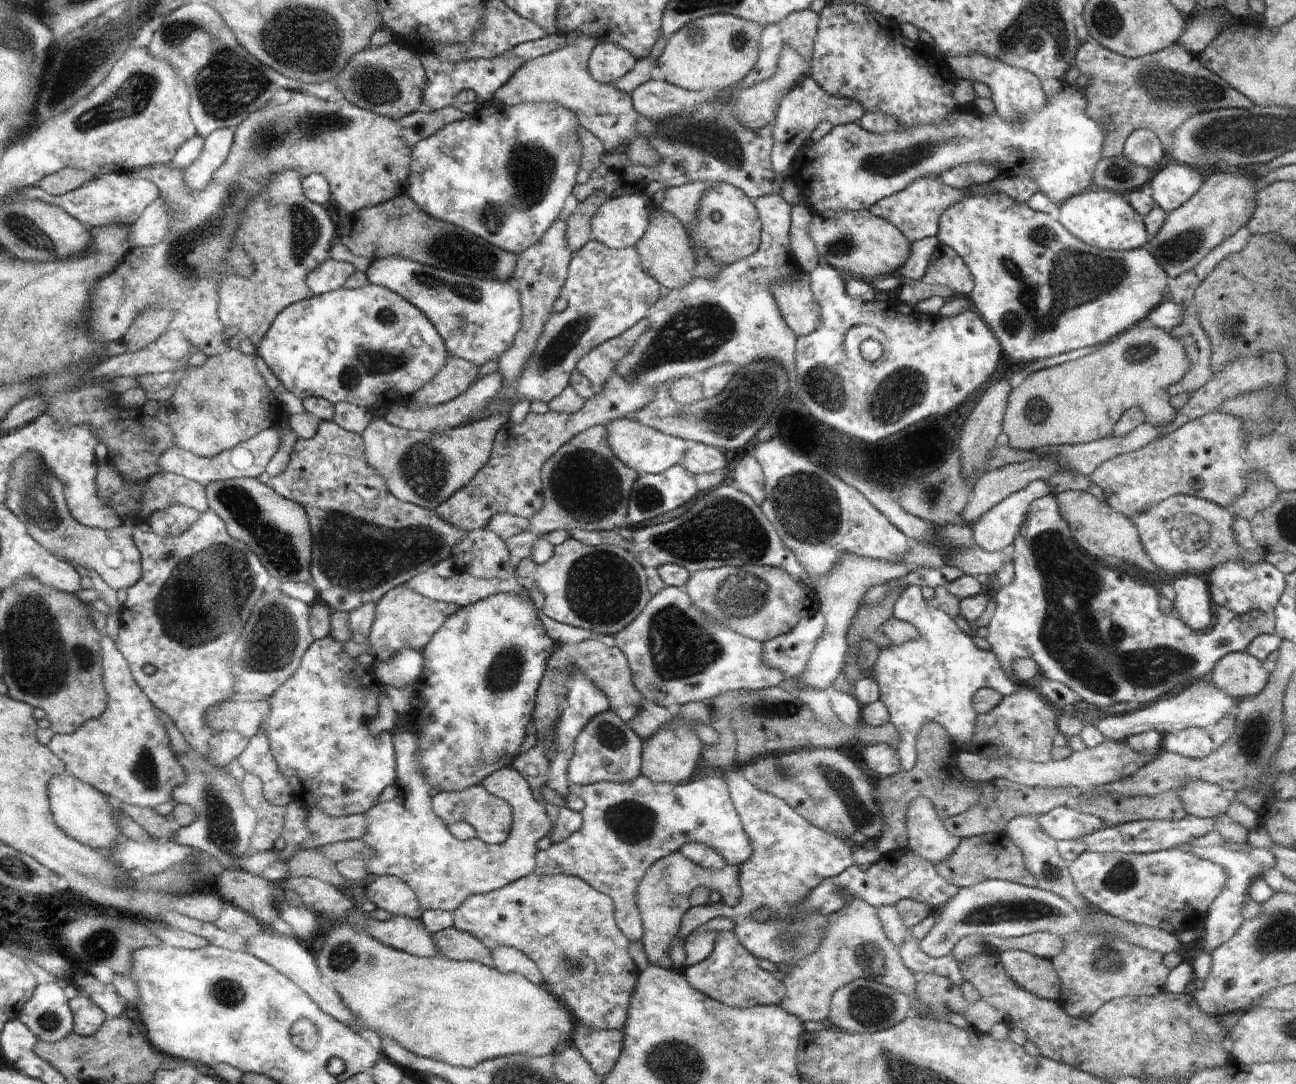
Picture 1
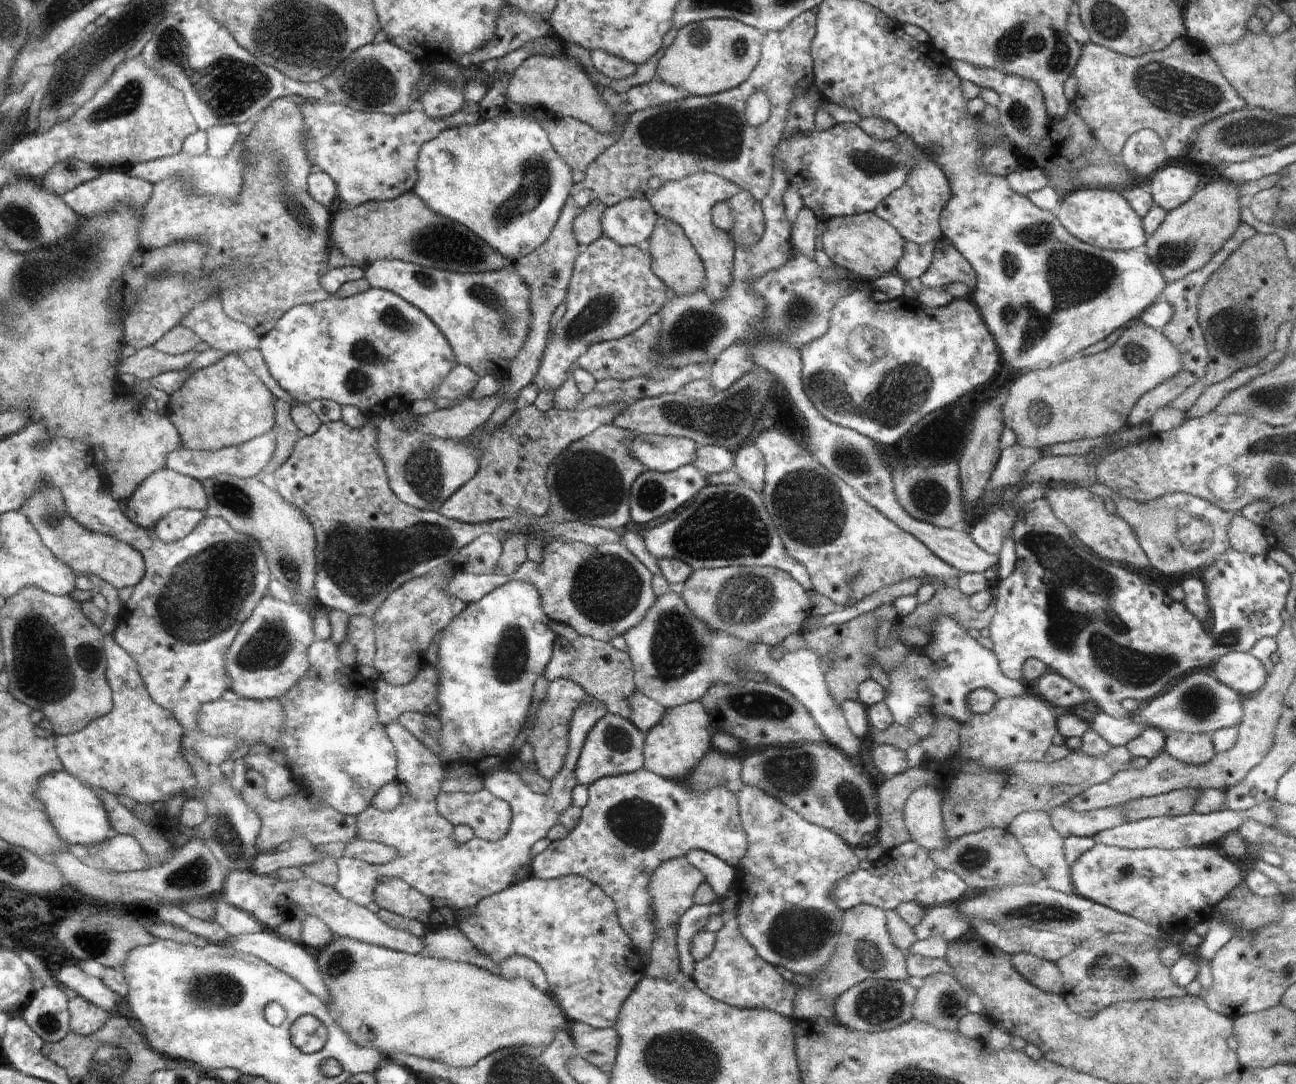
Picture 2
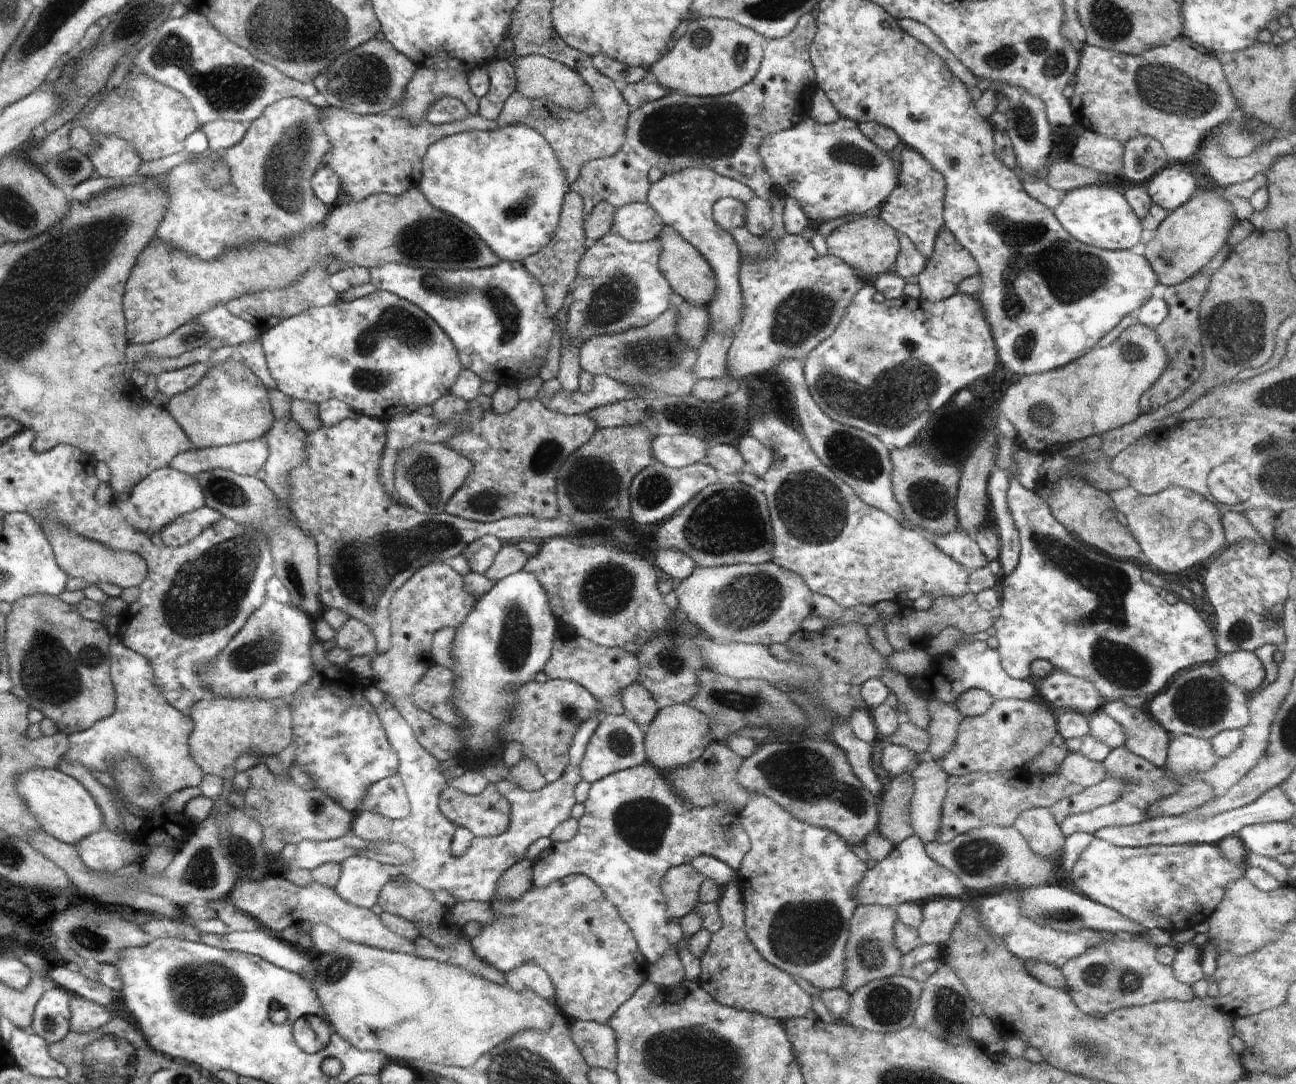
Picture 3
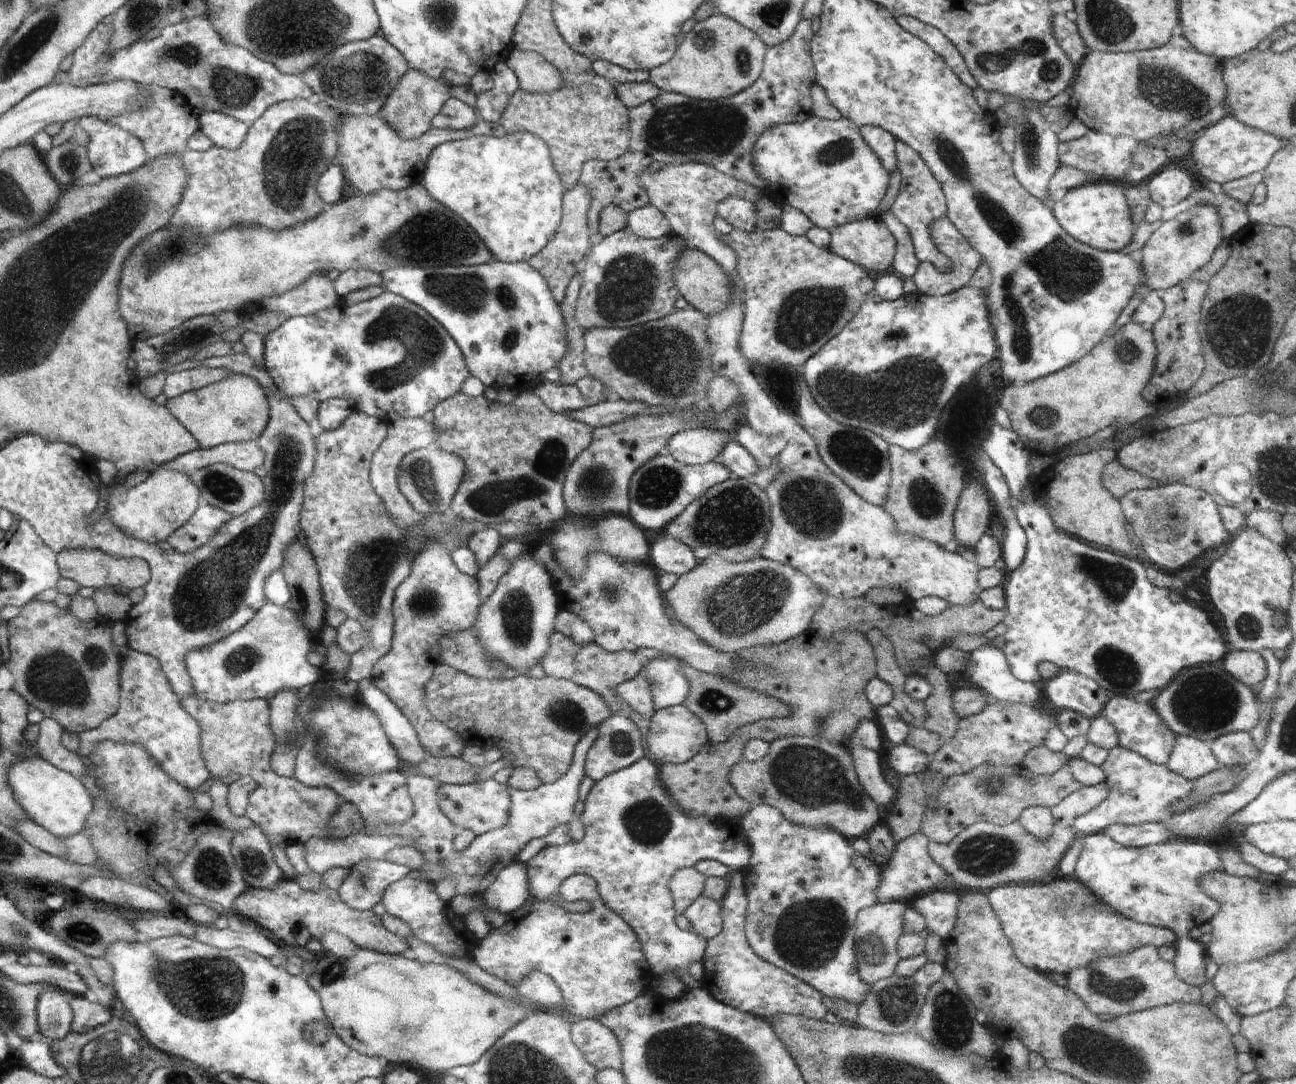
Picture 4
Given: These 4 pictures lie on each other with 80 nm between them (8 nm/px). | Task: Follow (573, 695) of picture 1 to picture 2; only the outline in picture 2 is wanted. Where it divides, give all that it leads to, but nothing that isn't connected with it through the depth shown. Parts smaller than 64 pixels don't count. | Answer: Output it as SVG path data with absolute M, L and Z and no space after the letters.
M591 696L575 711L569 727L570 746L565 764L556 778L550 781L551 787L547 793L536 793L518 773L510 770L495 772L484 778L484 789L510 805L510 826L500 840L487 841L474 836L463 845L454 840L455 828L448 828L448 822L437 810L440 786L445 779L441 760L399 720L385 724L387 734L398 751L397 782L404 794L404 801L393 811L381 811L370 804L356 816L358 828L355 837L360 841L393 846L397 850L397 858L385 865L375 865L359 858L342 856L337 860L339 873L335 889L344 898L367 907L375 902L376 887L382 881L396 877L415 887L430 900L443 898L454 912L474 907L483 898L507 889L517 880L519 870L530 866L532 845L544 838L560 816L572 808L577 763L591 730L607 713L603 705Z

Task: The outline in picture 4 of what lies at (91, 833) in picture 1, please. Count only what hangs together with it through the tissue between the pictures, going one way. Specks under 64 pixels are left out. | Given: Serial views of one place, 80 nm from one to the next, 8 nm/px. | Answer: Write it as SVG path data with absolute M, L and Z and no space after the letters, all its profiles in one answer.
M24 757L13 762L6 778L15 801L27 817L54 836L61 839L86 829L87 818L94 812L95 803L93 793L84 788L80 779L42 757Z

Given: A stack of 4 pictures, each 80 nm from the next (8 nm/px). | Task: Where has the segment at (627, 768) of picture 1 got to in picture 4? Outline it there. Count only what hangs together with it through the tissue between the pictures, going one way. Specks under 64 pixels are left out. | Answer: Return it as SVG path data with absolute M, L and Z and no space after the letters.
M614 712L598 727L599 738L591 746L585 764L587 776L594 782L646 757L640 731L628 717Z

